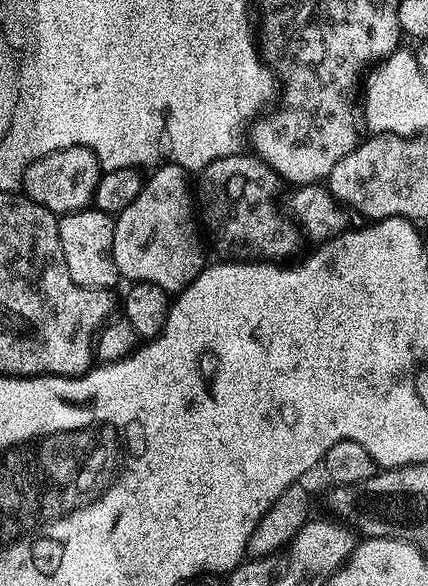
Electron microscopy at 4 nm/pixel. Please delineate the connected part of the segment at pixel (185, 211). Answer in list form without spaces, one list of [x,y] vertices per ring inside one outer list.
[[[171,162],[159,165],[153,172],[156,173],[145,179],[138,198],[134,198],[134,202],[115,217],[114,262],[125,281],[154,282],[154,286],[162,286],[162,290],[175,294],[190,286],[190,282],[194,282],[194,278],[198,278],[200,271],[206,267],[206,249],[198,246],[193,212],[194,188],[190,178],[188,182],[189,173]]]

